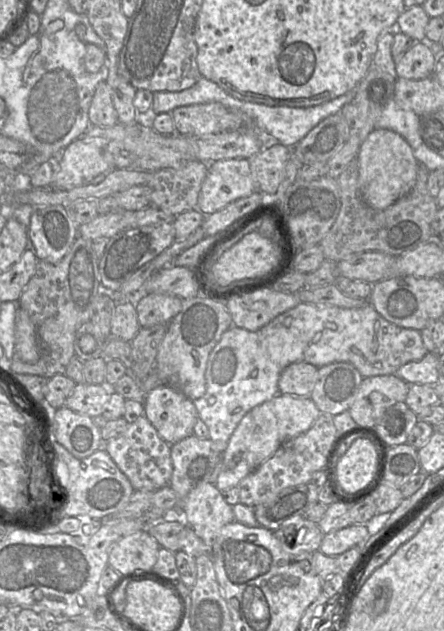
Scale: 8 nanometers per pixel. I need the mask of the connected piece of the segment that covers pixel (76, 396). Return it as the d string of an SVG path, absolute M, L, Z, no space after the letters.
M77 383L65 402L72 411L95 417L102 415L104 405L110 397L110 388L103 385Z

